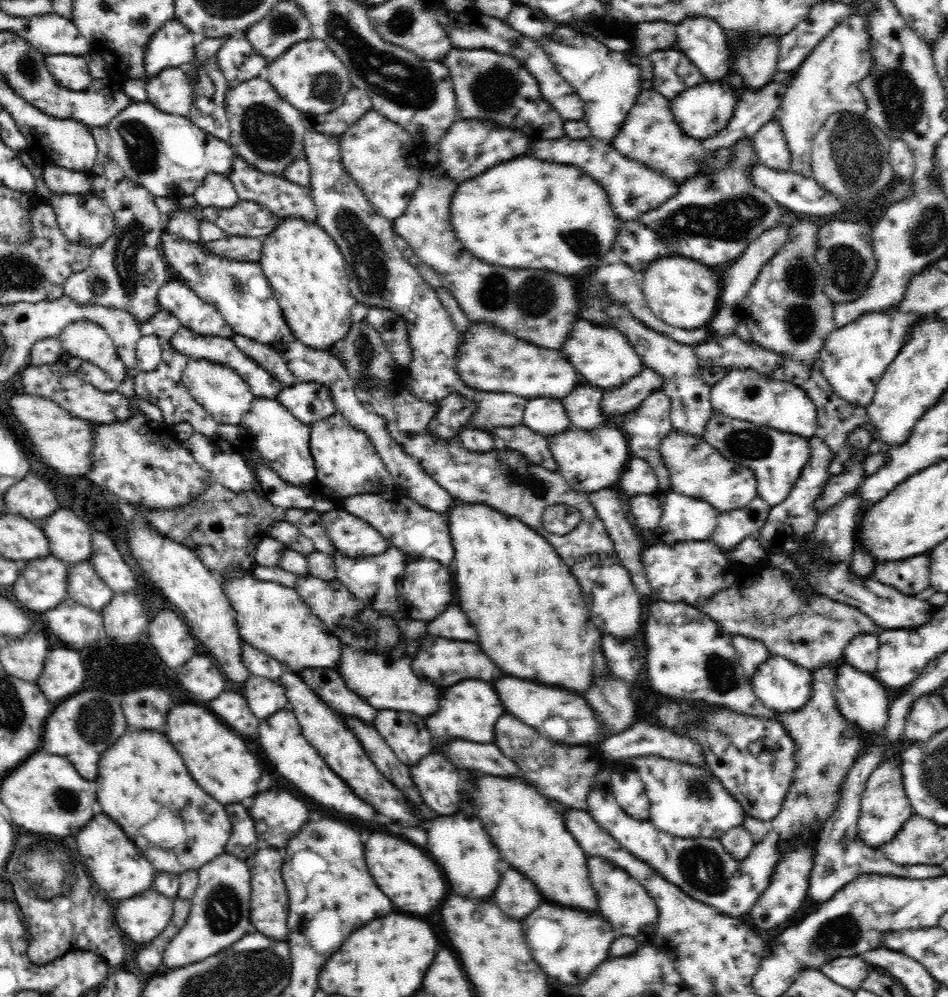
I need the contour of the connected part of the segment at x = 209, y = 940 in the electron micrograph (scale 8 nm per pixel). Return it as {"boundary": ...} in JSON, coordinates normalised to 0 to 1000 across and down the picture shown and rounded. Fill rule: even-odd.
{"boundary":[[[234,856],[215,867],[209,874],[209,891],[203,901],[203,911],[196,927],[173,952],[173,967],[177,973],[211,965],[236,951],[245,949],[266,931],[264,925],[265,871],[263,865],[243,856]]]}

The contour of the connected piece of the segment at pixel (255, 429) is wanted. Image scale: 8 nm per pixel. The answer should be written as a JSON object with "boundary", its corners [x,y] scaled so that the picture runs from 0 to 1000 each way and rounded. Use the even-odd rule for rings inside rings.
{"boundary":[[[271,398],[266,402],[264,412],[259,413],[251,425],[254,429],[252,435],[263,436],[267,439],[268,445],[265,447],[275,455],[275,459],[280,463],[284,464],[295,477],[297,481],[302,484],[306,484],[310,487],[322,487],[329,484],[333,477],[333,468],[331,467],[331,461],[329,459],[329,454],[327,453],[327,437],[328,428],[316,421],[313,421],[305,412],[304,409],[297,407],[295,403],[289,400],[278,400]]]}

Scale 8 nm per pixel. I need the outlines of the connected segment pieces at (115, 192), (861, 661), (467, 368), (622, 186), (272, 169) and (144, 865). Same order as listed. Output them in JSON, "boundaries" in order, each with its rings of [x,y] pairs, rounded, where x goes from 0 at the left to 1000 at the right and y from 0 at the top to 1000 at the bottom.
{"boundaries":[[[[113,127],[94,129],[102,144],[101,162],[92,173],[97,180],[95,193],[110,200],[117,209],[121,228],[117,236],[98,250],[93,269],[75,274],[69,281],[65,295],[74,297],[82,306],[108,305],[131,310],[146,320],[146,327],[150,327],[167,312],[173,312],[165,298],[169,288],[179,281],[169,241],[174,229],[162,204],[164,197],[154,188],[137,181],[116,155]]],[[[909,636],[899,640],[892,647],[889,662],[905,672],[921,676],[925,669],[927,636]]],[[[516,323],[497,324],[486,335],[483,347],[483,376],[492,386],[509,393],[536,394],[554,400],[593,400],[610,388],[614,379],[592,351],[568,348]]],[[[622,136],[612,140],[563,140],[559,145],[559,156],[586,164],[607,166],[626,179],[639,192],[652,223],[665,223],[675,219],[679,213],[694,209],[714,194],[717,185],[704,177],[686,171],[680,164],[665,160],[647,146],[637,144]]],[[[278,75],[239,89],[236,102],[243,125],[241,143],[264,168],[295,178],[309,160],[322,158],[323,114],[297,100]]],[[[99,818],[90,830],[86,830],[80,839],[82,845],[82,857],[86,859],[97,883],[103,887],[105,895],[114,901],[132,903],[150,897],[160,891],[161,883],[167,874],[149,856],[148,852],[135,842],[135,839],[127,832],[122,824],[118,824],[112,818]]]]}

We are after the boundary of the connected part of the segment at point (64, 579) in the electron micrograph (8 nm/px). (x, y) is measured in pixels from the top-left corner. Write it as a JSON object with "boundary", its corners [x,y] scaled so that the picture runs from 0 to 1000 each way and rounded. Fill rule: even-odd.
{"boundary":[[[53,556],[22,565],[25,570],[15,585],[15,598],[30,610],[46,614],[72,600],[72,567]]]}

